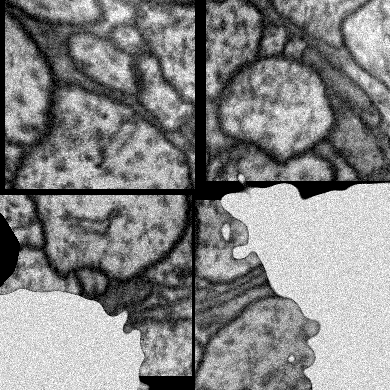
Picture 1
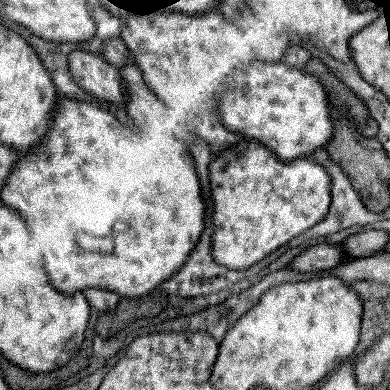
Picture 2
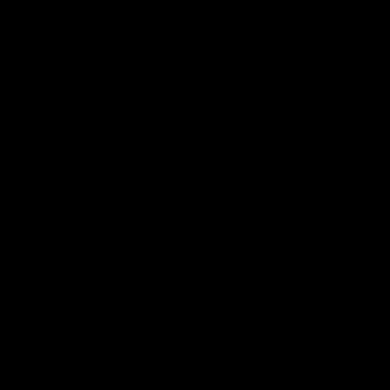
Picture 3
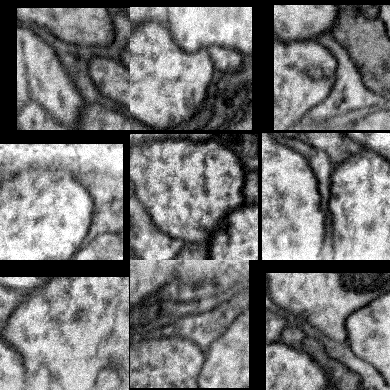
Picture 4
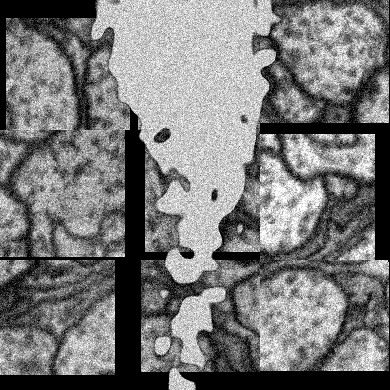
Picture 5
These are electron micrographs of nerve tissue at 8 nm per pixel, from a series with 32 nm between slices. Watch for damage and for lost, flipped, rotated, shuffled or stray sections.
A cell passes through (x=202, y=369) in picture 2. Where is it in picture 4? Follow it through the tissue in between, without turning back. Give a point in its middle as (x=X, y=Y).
(x=155, y=378)

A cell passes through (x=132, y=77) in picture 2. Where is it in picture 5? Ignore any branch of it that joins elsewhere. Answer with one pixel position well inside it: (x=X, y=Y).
(x=296, y=109)

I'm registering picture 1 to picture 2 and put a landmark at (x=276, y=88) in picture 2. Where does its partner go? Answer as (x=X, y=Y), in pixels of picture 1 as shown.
(x=278, y=84)

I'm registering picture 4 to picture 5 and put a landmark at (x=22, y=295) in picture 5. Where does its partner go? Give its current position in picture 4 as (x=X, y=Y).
(x=165, y=308)

